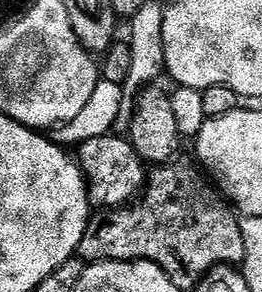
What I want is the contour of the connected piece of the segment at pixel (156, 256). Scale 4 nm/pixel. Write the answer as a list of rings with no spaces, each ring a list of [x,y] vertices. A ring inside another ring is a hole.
[[[175,160],[152,169],[141,196],[130,204],[108,209],[104,218],[96,217],[88,223],[87,232],[79,245],[78,257],[88,263],[134,262],[137,258],[159,262],[162,254],[168,254],[169,257],[176,258],[189,273],[199,274],[198,276],[206,275],[215,266],[242,263],[246,256],[246,240],[240,215],[221,193],[220,187],[198,165],[195,166],[182,166],[179,160]]]

